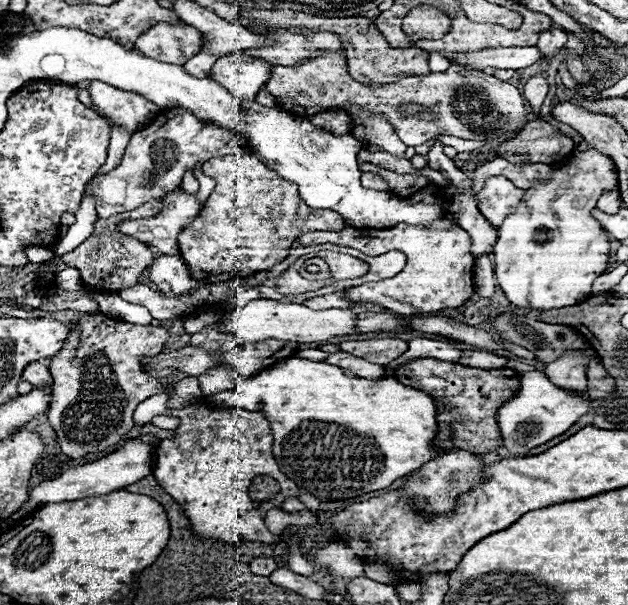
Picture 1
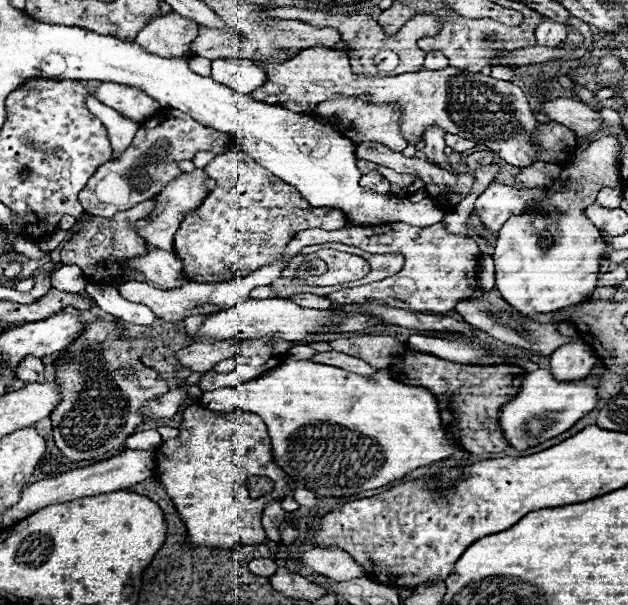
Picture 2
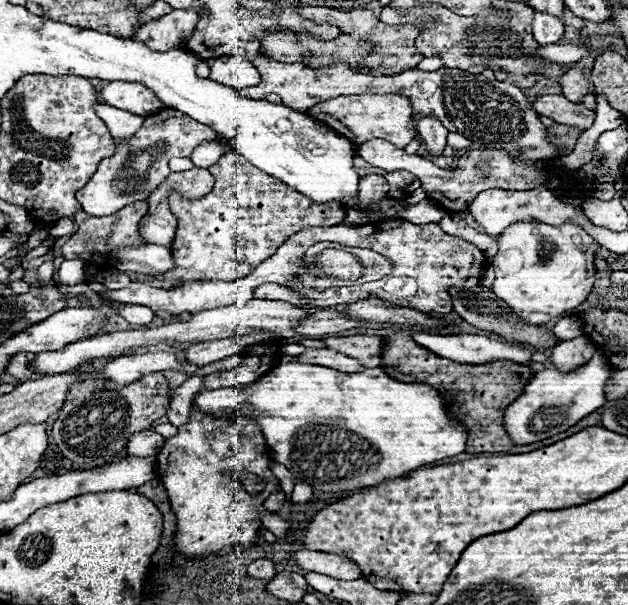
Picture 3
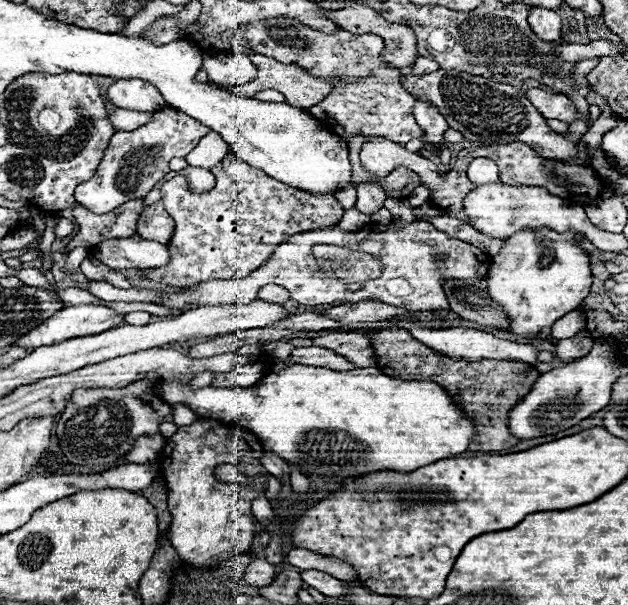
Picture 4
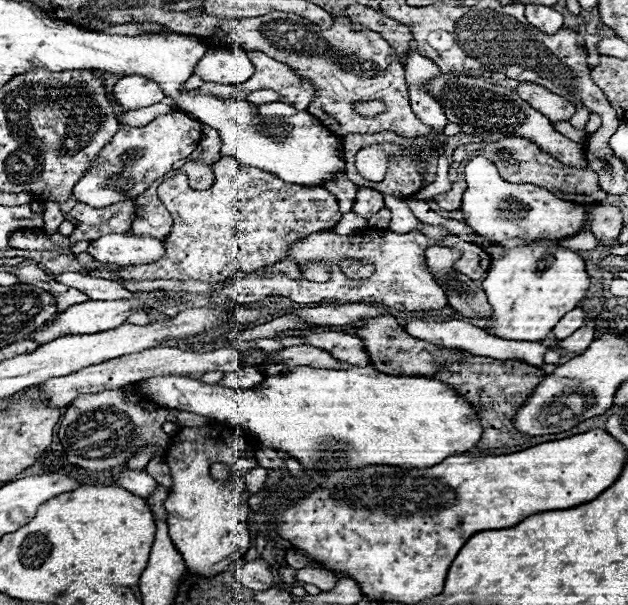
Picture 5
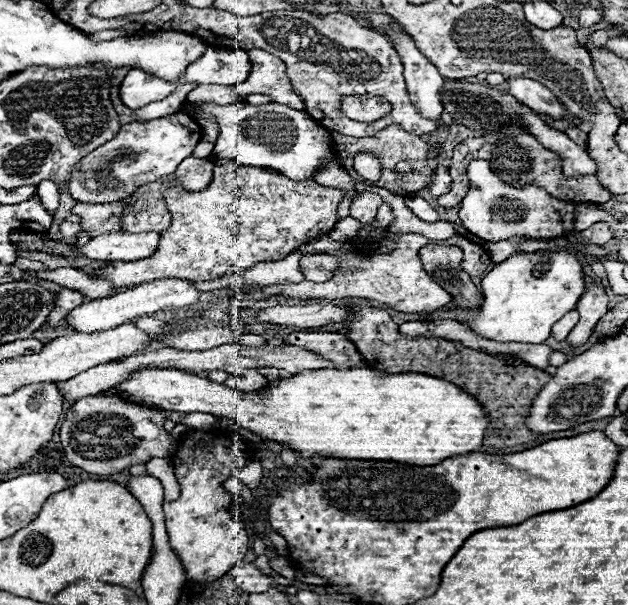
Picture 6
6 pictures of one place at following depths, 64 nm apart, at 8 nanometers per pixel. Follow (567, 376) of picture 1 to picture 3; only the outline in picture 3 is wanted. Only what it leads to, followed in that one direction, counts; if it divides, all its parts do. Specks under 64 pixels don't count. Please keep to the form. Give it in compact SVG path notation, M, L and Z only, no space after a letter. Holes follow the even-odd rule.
M578 336L574 340L564 340L552 350L552 364L556 370L574 370L592 358L596 346L586 336Z

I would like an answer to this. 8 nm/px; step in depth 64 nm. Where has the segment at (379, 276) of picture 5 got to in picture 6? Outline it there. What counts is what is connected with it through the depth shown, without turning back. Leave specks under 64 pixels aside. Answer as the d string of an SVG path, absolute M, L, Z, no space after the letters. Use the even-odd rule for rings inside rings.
M408 232L408 234L400 234L396 250L392 254L376 254L368 260L358 260L354 258L354 252L360 252L360 246L350 244L350 240L346 242L338 242L332 240L328 234L310 240L308 244L300 246L296 252L328 252L332 256L340 256L342 258L342 268L346 268L346 274L334 276L328 282L322 284L314 284L314 282L300 282L300 284L274 284L274 286L258 286L258 284L246 284L244 288L236 290L240 292L240 298L254 298L254 292L258 298L264 296L272 296L272 294L282 294L282 296L290 296L296 300L308 300L308 298L328 298L328 300L336 300L336 298L364 298L364 300L376 300L382 302L398 312L404 314L428 314L428 312L436 312L440 308L444 308L452 296L442 290L440 286L436 286L436 282L422 270L420 258L418 258L418 250L422 246L426 246L430 242L430 238L416 234L416 232ZM454 236L454 238L448 238L448 240L442 240L442 244L458 246L460 250L464 250L462 268L464 268L468 274L482 276L482 274L488 270L490 256L488 256L478 244L472 244L470 240L466 240L466 238L462 238L462 236Z

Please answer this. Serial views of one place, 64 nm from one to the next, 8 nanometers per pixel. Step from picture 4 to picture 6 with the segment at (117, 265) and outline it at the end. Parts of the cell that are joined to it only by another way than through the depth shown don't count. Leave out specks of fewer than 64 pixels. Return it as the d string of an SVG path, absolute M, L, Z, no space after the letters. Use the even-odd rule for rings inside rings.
M110 232L100 234L92 238L84 246L72 246L74 252L90 258L90 260L102 260L102 262L134 262L152 256L158 250L158 232Z

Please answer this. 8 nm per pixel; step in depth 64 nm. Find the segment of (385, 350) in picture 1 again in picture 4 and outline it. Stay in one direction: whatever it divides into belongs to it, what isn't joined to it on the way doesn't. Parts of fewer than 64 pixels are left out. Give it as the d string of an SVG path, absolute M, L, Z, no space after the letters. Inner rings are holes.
M324 332L322 336L314 338L316 346L328 348L348 360L352 360L358 368L376 366L376 356L366 334L358 332Z

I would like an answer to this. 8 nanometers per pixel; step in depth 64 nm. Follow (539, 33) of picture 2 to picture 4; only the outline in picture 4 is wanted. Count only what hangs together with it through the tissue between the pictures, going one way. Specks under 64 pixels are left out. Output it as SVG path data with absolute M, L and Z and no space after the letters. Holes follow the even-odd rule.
M532 6L528 12L528 22L540 40L558 40L562 34L562 18L554 10Z

